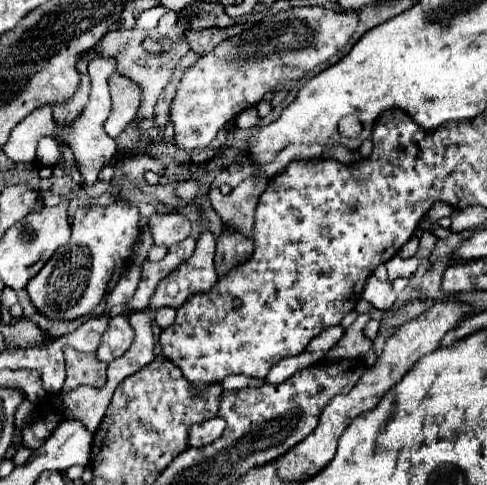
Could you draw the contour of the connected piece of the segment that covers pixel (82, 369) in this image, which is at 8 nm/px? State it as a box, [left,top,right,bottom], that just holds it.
[63,348,107,392]

